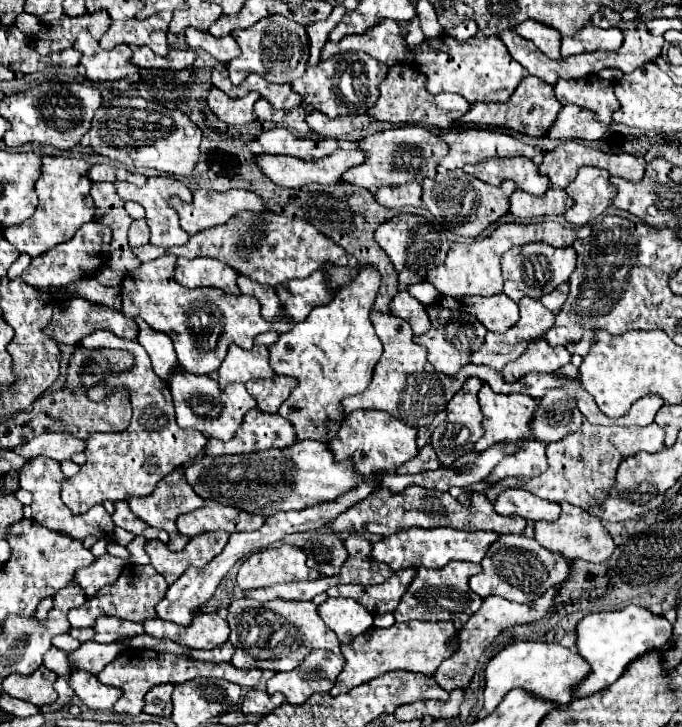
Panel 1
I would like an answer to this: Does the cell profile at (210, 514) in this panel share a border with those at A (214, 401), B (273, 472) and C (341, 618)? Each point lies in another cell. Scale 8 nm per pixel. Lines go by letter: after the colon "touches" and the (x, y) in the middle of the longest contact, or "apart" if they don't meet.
A: apart
B: touches (236, 507)
C: apart

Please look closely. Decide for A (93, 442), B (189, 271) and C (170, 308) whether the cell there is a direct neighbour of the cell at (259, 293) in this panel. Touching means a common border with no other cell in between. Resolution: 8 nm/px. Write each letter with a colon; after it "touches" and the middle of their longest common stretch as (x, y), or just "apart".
A: apart
B: touches (238, 285)
C: touches (260, 308)

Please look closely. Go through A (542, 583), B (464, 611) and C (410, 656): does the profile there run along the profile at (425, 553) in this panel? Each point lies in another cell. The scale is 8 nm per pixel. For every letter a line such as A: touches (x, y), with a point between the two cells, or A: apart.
A: touches (488, 548)
B: touches (449, 562)
C: apart

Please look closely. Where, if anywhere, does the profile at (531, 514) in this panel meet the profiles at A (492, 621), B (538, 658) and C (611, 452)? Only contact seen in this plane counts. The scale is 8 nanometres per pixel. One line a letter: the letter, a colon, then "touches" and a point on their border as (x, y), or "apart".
A: apart
B: apart
C: touches (528, 492)

